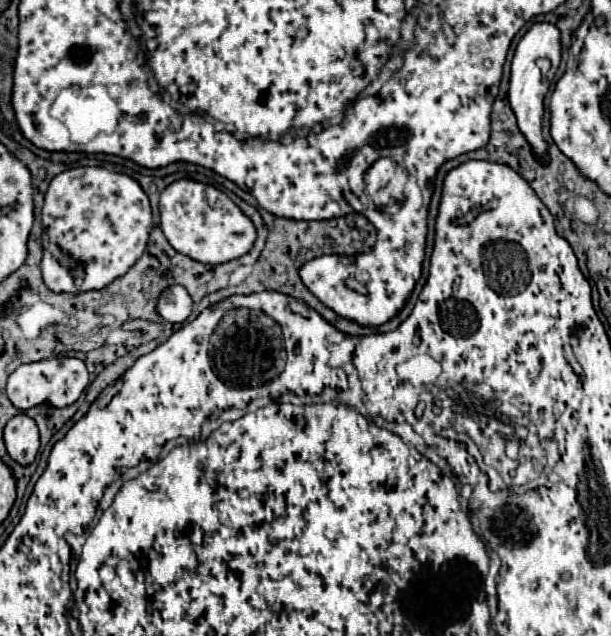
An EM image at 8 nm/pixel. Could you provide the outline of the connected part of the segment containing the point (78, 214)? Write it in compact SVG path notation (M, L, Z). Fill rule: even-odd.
M79 166L51 180L45 192L43 228L45 244L41 272L47 288L53 292L101 290L123 276L143 254L151 228L149 198L129 176L99 166ZM61 254L81 264L85 272L81 280L69 274L61 262Z

